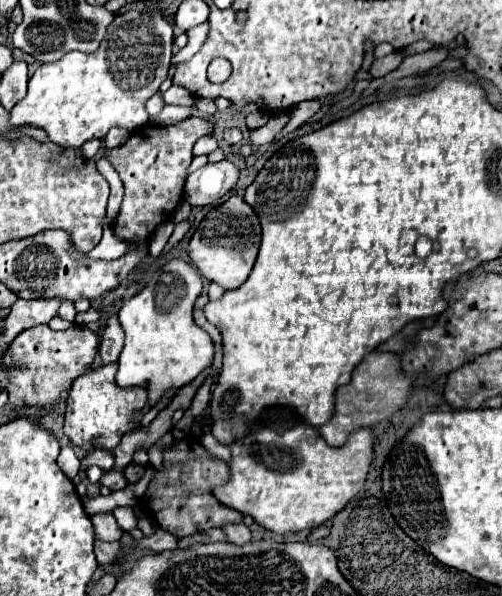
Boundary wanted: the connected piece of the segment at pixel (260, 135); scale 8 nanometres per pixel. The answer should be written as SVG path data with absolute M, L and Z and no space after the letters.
M287 113L281 115L281 117L277 117L277 119L269 119L269 123L265 123L263 127L257 127L257 129L251 129L249 131L249 141L253 145L263 145L263 143L273 141L275 133L279 129L283 129L287 125L287 121L289 121L289 115Z

